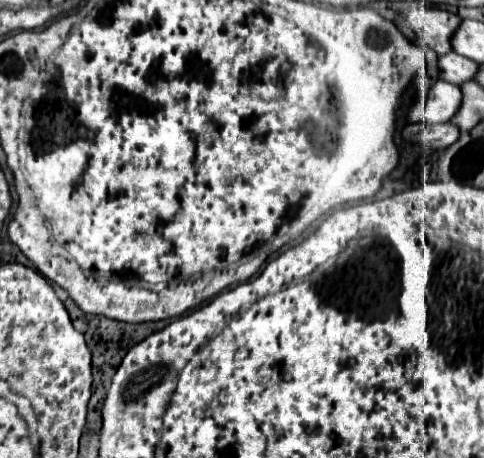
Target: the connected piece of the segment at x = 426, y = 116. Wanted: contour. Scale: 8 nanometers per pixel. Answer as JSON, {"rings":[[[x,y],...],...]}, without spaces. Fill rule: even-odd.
{"rings":[[[438,80],[434,86],[430,86],[428,96],[424,96],[424,112],[420,112],[418,104],[410,104],[406,110],[406,118],[410,122],[426,122],[426,124],[448,122],[454,116],[456,108],[460,106],[460,100],[462,100],[460,86]]]}

